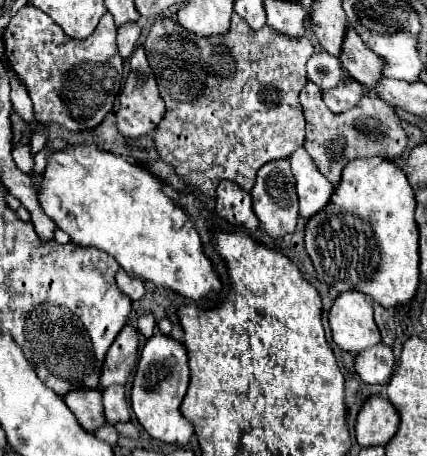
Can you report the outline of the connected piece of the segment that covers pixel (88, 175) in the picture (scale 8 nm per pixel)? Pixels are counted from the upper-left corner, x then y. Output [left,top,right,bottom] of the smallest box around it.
[38,145,224,301]

